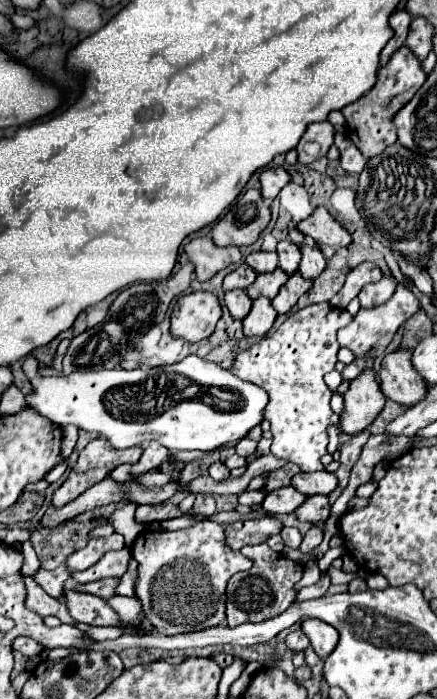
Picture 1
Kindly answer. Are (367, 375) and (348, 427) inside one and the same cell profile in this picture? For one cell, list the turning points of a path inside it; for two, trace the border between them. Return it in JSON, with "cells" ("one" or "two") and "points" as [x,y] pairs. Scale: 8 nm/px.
{"cells":"one","points":[[363,398]]}

